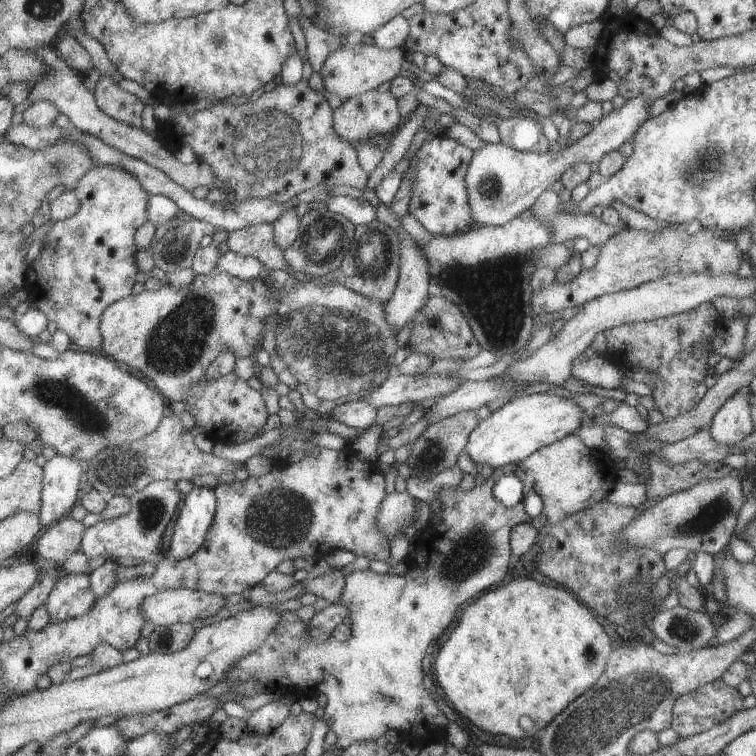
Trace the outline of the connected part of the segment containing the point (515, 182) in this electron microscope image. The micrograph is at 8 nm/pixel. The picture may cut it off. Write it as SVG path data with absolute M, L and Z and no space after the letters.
M644 97L627 99L621 108L602 116L590 132L556 151L518 151L501 142L485 143L480 149L474 150L465 176L472 225L502 225L517 217L523 210L529 209L539 198L539 194L543 194L545 188L559 180L559 176L568 168L579 163L599 162L602 156L618 149L625 140L629 141L648 118L648 109L649 105L644 102Z

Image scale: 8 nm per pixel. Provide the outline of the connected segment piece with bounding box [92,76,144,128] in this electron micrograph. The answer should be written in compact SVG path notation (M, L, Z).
M101 76L92 90L96 107L116 121L141 128L141 109L144 104L135 95L122 91L117 84Z

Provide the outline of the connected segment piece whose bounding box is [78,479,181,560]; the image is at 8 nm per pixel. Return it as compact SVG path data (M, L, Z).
M167 479L153 481L139 491L135 491L128 499L130 509L125 514L112 519L101 518L83 531L78 550L87 558L102 556L104 559L112 560L122 557L143 560L159 548L161 534L181 500L181 494L177 494L175 484Z

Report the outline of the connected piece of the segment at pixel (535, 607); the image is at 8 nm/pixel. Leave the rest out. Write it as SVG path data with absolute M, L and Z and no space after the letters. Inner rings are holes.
M517 578L511 580L511 582L507 582L505 586L499 586L495 590L485 592L485 594L476 597L471 601L471 604L467 604L463 608L463 612L459 615L459 620L457 620L455 628L453 628L449 638L443 642L437 652L437 656L435 656L433 672L435 672L437 684L441 687L445 698L457 710L460 718L467 718L469 722L475 724L477 728L485 730L485 732L501 734L501 736L509 736L509 738L515 738L517 740L517 738L527 738L527 736L531 736L537 730L543 730L572 700L575 700L577 696L587 691L588 688L591 688L595 680L601 676L601 672L605 670L605 662L607 662L609 650L611 650L611 646L609 646L607 634L595 622L591 610L587 606L583 606L583 603L579 602L573 593L563 590L563 587L545 586L545 584L540 584L531 578ZM523 716L533 722L532 728L527 728L527 730L519 728L517 722Z

